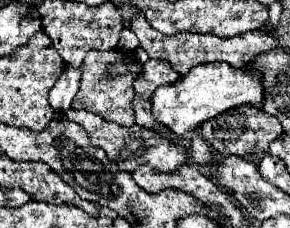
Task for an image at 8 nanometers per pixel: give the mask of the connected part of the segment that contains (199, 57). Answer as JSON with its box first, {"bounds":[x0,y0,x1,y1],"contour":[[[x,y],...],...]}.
{"bounds":[132,16,274,76],"contour":[[[138,16],[138,18],[132,20],[132,32],[138,36],[140,48],[146,50],[150,58],[168,62],[180,76],[188,74],[190,68],[206,64],[206,62],[228,62],[234,68],[246,68],[254,56],[258,56],[258,54],[268,52],[268,50],[274,48],[274,40],[268,34],[262,34],[262,32],[246,32],[246,34],[234,36],[234,38],[216,38],[214,34],[182,32],[182,34],[174,34],[170,38],[164,38],[162,34],[158,34],[146,22],[144,16]]]}

